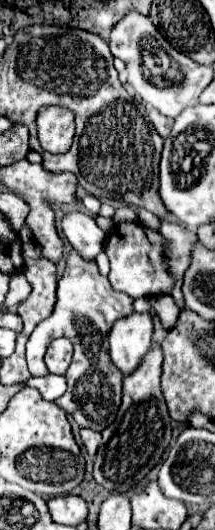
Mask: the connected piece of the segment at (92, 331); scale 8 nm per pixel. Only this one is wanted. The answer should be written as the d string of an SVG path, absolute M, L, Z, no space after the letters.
M69 252L67 258L67 268L63 278L59 280L59 288L57 288L57 304L55 310L49 318L45 318L43 322L37 324L37 328L33 330L33 334L29 336L26 342L26 360L28 370L32 376L45 376L49 373L48 368L44 362L44 355L51 340L55 338L69 338L73 344L73 362L67 370L67 392L63 396L59 396L55 400L55 404L59 408L63 408L67 414L71 414L75 418L75 422L79 424L79 428L91 428L95 432L105 430L113 420L115 414L121 406L121 380L123 374L113 366L111 358L109 358L109 346L107 346L107 334L111 330L111 326L117 322L117 318L125 318L133 312L133 298L117 292L111 288L109 280L105 276L99 274L99 268L95 264L95 260L81 260L81 256L77 256L77 252Z

